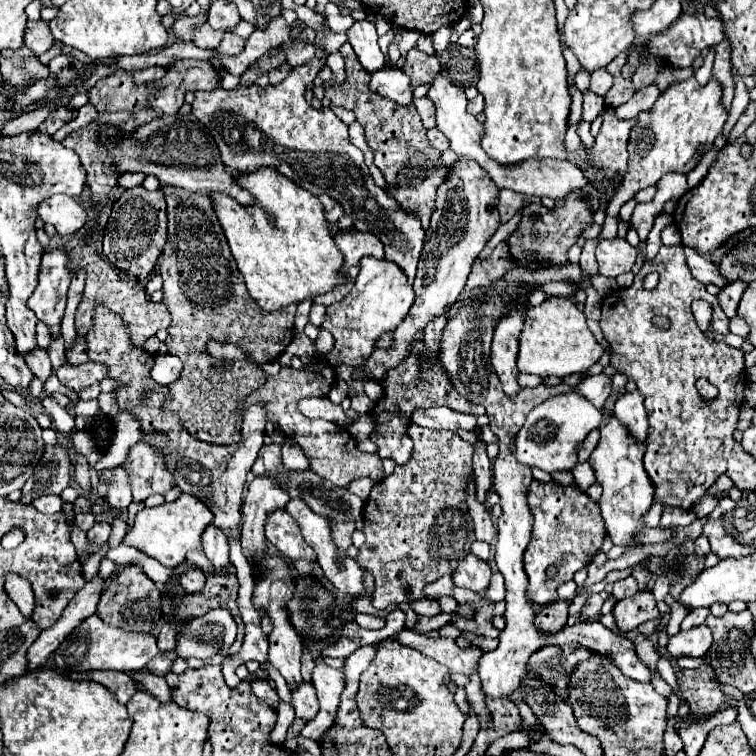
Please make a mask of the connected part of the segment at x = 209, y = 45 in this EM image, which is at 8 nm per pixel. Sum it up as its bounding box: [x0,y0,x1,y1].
[193,23,223,49]

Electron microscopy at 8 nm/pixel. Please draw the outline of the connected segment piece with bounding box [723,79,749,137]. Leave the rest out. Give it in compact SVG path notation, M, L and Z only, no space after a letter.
M739 79L739 81L735 81L735 99L733 99L733 105L731 105L731 109L729 109L729 121L725 123L725 129L723 129L723 133L729 137L729 131L733 129L733 125L737 123L737 119L739 119L739 115L745 111L745 107L747 107L747 103L749 103L749 93L747 93L747 87L745 87L745 83L743 83L743 79Z

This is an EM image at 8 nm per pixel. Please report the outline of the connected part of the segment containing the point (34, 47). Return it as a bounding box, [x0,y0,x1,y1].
[25,21,53,55]

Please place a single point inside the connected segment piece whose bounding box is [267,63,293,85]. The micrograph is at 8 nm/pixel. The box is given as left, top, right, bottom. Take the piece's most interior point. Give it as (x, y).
(276, 76)

